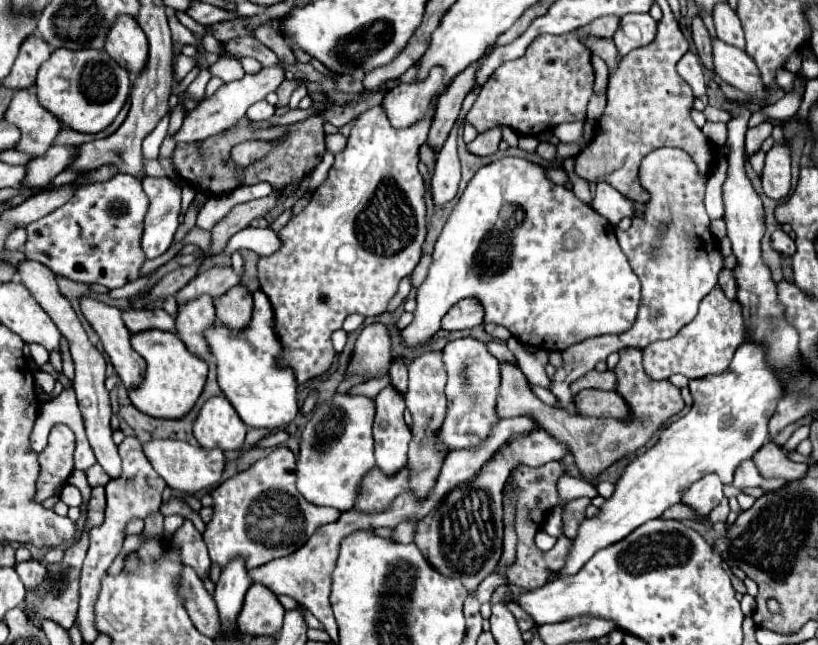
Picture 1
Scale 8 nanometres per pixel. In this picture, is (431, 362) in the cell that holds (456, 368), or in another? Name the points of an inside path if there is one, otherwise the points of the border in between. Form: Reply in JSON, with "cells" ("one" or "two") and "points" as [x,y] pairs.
{"cells":"two","points":[[443,350],[443,362],[447,373],[447,383],[445,386],[447,409],[442,426],[435,436],[445,447]]}

